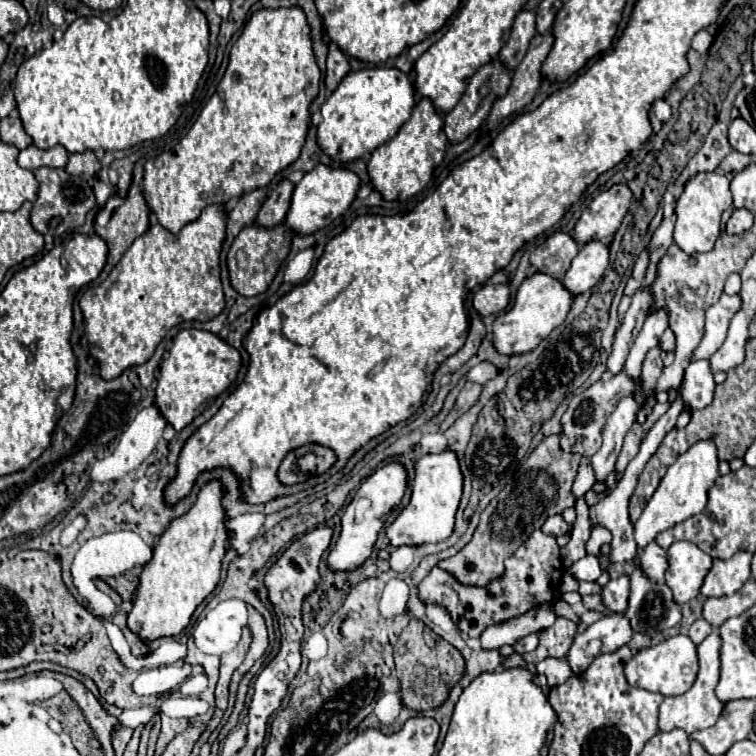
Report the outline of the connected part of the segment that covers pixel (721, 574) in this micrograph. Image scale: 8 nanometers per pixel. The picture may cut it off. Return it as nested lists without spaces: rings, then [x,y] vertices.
[[[737,552],[729,560],[713,560],[713,568],[709,570],[701,594],[703,596],[727,596],[735,594],[749,580],[751,552]]]

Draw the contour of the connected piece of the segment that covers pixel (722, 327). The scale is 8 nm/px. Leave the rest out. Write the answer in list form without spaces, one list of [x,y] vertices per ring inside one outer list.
[[[723,294],[719,298],[719,302],[707,310],[705,336],[703,336],[701,344],[697,346],[697,350],[691,354],[691,360],[709,358],[725,342],[729,320],[739,310],[739,304],[741,304],[739,296],[727,296],[727,294]]]

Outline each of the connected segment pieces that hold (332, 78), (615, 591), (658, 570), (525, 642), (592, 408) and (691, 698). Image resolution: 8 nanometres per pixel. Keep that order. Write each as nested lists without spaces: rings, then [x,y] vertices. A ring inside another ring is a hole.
[[[331,46],[329,56],[327,56],[325,88],[329,88],[329,92],[333,92],[339,86],[339,82],[347,76],[347,72],[349,72],[349,60],[347,60],[347,56],[339,48]]]
[[[619,576],[619,578],[609,580],[609,584],[603,586],[601,596],[609,610],[621,614],[627,606],[627,598],[629,598],[629,576]]]
[[[651,542],[641,554],[639,554],[639,566],[645,570],[653,582],[663,582],[665,570],[669,568],[669,558],[667,550],[663,550],[657,542]]]
[[[531,634],[527,638],[521,638],[521,642],[517,642],[513,648],[515,648],[515,652],[525,654],[525,652],[533,652],[537,648],[537,644],[539,644],[539,636]]]
[[[619,372],[611,380],[607,380],[607,382],[599,380],[593,386],[589,386],[587,390],[583,390],[581,394],[575,394],[569,400],[565,414],[561,416],[561,434],[559,434],[561,436],[561,450],[563,452],[577,452],[585,458],[591,458],[601,448],[603,426],[605,426],[609,414],[615,410],[619,398],[629,396],[637,390],[639,390],[639,382],[629,382],[629,378],[625,378],[625,372]]]
[[[717,632],[709,634],[697,646],[697,652],[699,652],[699,674],[697,674],[697,680],[685,694],[663,700],[663,704],[659,708],[659,730],[661,732],[671,732],[675,728],[681,728],[687,734],[691,734],[695,730],[705,730],[705,728],[713,726],[719,720],[721,710],[723,710],[723,702],[715,694],[715,686],[719,682],[719,646],[721,646],[721,640],[719,640]]]

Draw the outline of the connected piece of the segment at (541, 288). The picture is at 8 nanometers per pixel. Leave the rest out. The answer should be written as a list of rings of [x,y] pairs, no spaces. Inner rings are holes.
[[[535,272],[521,282],[515,294],[515,304],[493,322],[493,346],[497,348],[497,352],[507,356],[533,350],[553,328],[565,322],[573,298],[573,292],[569,292],[561,280],[543,272]]]

